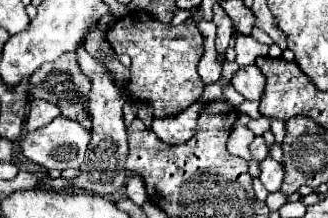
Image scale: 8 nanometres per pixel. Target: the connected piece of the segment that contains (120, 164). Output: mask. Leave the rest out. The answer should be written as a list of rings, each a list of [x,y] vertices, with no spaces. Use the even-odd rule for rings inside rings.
[[[83,45],[75,51],[77,53],[77,61],[81,71],[93,81],[91,85],[91,95],[89,95],[89,113],[91,113],[91,121],[93,121],[93,129],[91,129],[91,141],[89,141],[89,149],[85,155],[85,161],[81,163],[79,169],[79,177],[75,179],[47,179],[47,187],[49,189],[67,189],[67,187],[79,187],[97,195],[111,195],[115,191],[119,191],[125,185],[125,157],[129,151],[127,145],[127,131],[125,131],[125,123],[123,123],[123,103],[125,103],[125,93],[111,81],[107,69],[95,61],[85,49]]]

